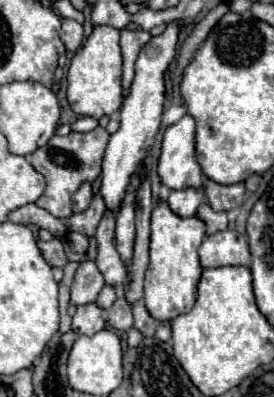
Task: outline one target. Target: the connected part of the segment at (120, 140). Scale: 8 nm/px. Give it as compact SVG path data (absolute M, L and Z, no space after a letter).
M179 20L169 22L163 34L153 36L139 52L139 58L135 62L135 78L129 86L129 94L123 98L123 106L119 110L119 120L121 126L119 130L109 138L105 158L103 158L103 182L101 182L101 194L105 198L105 204L109 210L117 210L125 188L129 184L129 176L137 170L141 164L141 158L151 150L155 142L155 134L159 130L161 122L161 112L163 112L163 102L165 102L165 72L169 64L175 60L177 54L177 42L179 42L179 32L183 24Z

